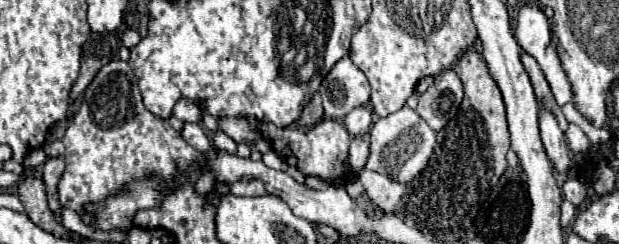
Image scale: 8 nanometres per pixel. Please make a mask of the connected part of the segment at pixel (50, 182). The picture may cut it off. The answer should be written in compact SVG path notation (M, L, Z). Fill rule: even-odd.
M47 158L43 164L43 182L45 182L47 198L49 198L49 208L57 218L61 216L61 204L57 200L57 182L59 182L63 170L65 170L63 158Z

